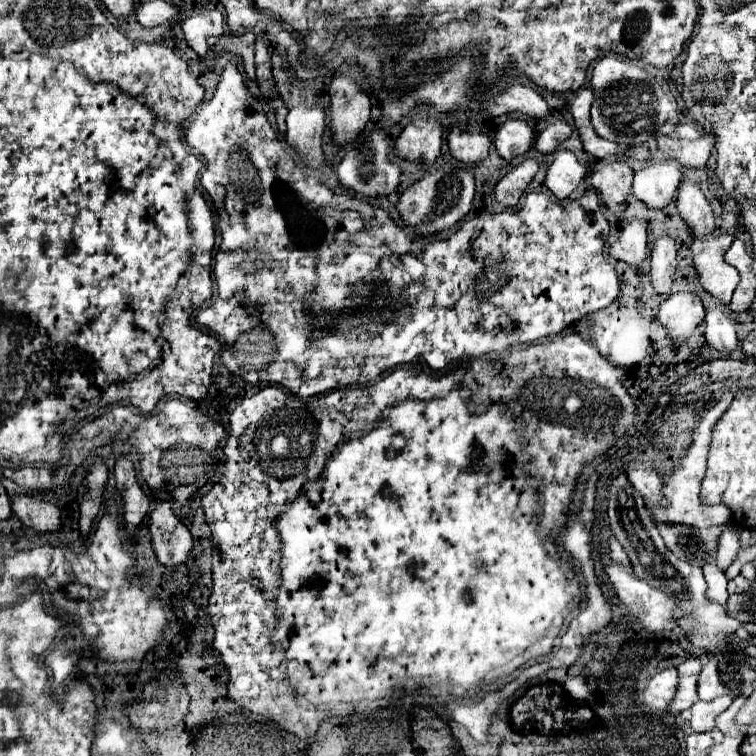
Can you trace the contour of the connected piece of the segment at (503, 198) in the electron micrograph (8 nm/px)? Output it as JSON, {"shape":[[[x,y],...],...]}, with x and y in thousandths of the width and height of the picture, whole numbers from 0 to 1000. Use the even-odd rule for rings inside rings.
{"shape":[[[694,210],[689,218],[684,218],[673,231],[668,231],[657,242],[655,266],[665,274],[681,274],[710,226],[713,226],[710,213],[708,210]]]}

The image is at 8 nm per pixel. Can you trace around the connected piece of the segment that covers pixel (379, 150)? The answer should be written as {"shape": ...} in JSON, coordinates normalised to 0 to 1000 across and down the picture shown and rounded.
{"shape":[[[493,173],[485,187],[480,189],[480,197],[459,200],[451,218],[446,221],[448,242],[480,261],[512,261],[522,255],[530,234],[528,218],[522,218],[522,210],[515,210],[515,187],[504,173]]]}

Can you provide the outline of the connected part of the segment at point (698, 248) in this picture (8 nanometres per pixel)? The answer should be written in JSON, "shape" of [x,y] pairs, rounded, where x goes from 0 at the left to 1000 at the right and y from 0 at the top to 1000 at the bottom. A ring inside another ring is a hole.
{"shape":[[[948,311],[933,319],[922,316],[914,324],[917,351],[922,356],[925,372],[935,388],[940,388],[954,401],[964,401],[967,390],[978,374],[978,361],[972,353],[959,348],[956,337],[967,327],[970,311]]]}

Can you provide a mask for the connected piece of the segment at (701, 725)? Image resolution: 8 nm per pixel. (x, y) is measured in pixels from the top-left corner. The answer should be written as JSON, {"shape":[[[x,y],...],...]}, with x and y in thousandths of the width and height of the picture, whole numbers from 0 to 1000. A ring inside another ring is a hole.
{"shape":[[[956,919],[943,927],[925,927],[914,935],[914,964],[917,967],[940,967],[946,962],[946,948],[967,933],[967,922]]]}

